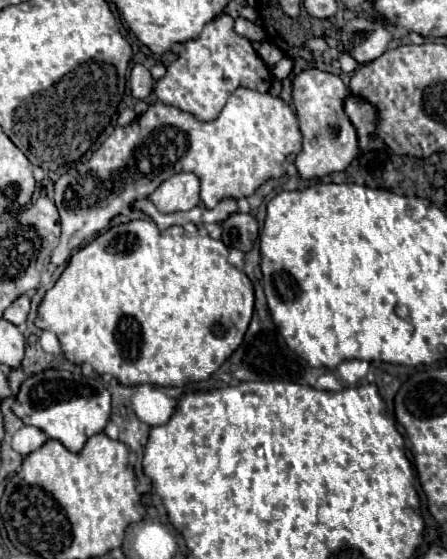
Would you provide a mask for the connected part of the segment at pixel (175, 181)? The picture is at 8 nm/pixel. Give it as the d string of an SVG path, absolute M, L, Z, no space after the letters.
M173 174L167 178L149 200L157 206L159 212L179 212L191 210L199 204L199 178L195 174Z

